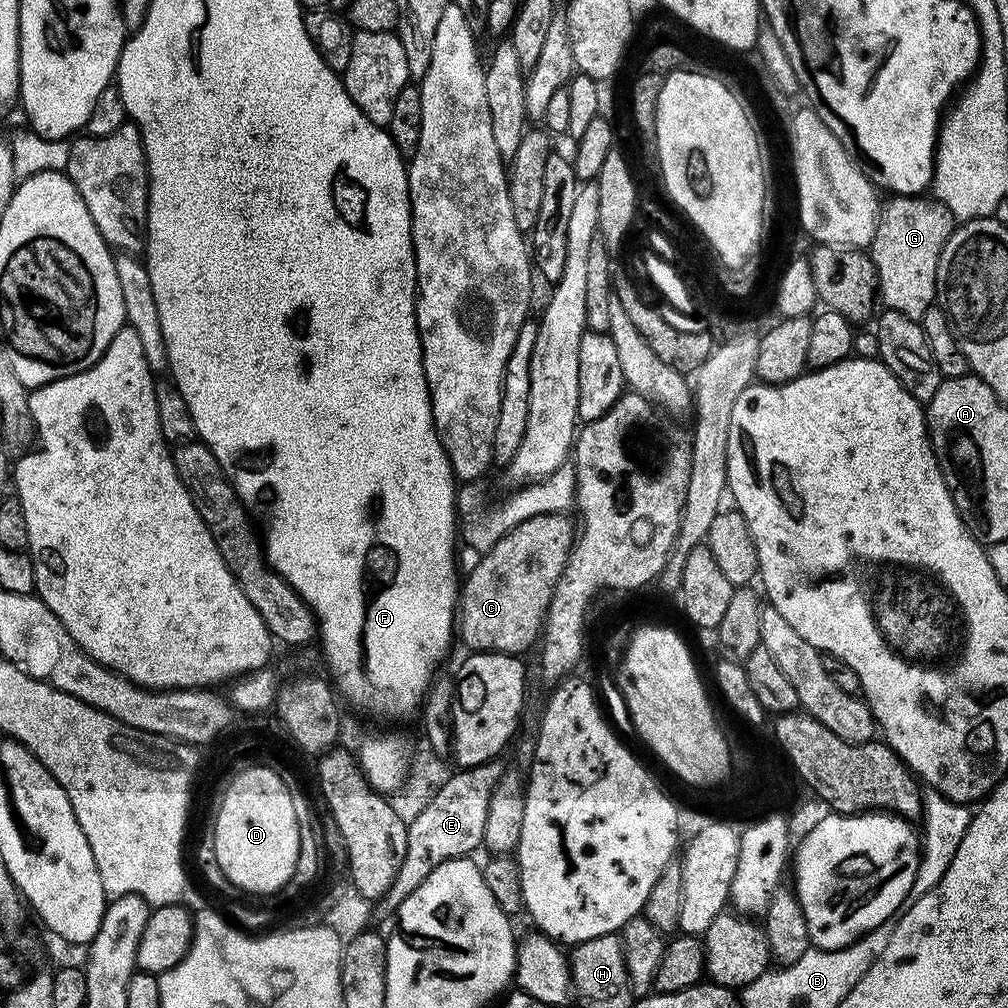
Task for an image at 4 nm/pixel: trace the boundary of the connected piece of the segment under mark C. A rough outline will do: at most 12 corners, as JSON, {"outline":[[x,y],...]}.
{"outline":[[571,515],[514,526],[463,577],[458,640],[524,654],[574,547]]}

